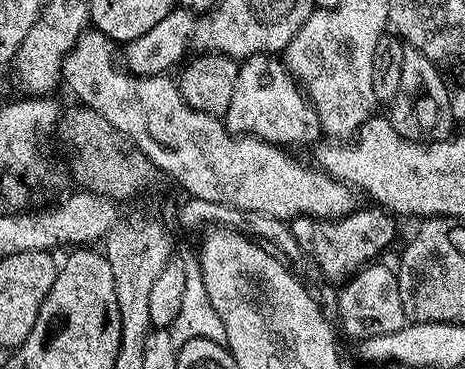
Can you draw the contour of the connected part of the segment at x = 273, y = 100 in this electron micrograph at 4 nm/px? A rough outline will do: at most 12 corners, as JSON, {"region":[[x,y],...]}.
{"region":[[275,55],[240,64],[225,124],[280,147],[318,142],[311,101]]}

